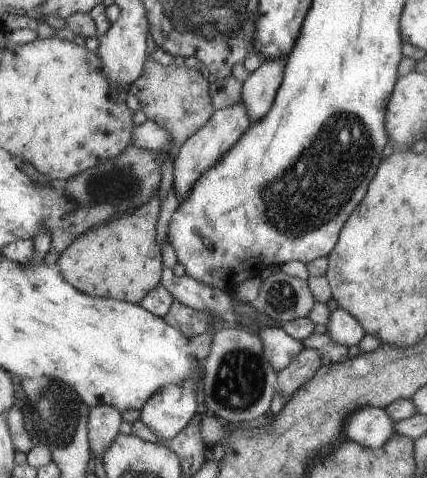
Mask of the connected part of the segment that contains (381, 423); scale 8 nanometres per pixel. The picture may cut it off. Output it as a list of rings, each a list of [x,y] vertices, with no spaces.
[[[361,407],[345,419],[343,435],[364,447],[379,449],[395,433],[393,425],[383,408]]]

